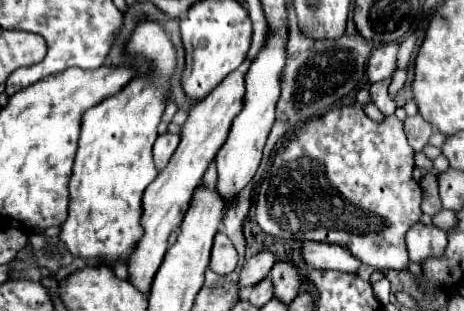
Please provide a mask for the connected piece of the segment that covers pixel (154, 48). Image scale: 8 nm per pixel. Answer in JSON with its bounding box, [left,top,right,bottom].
[58,22,176,268]

